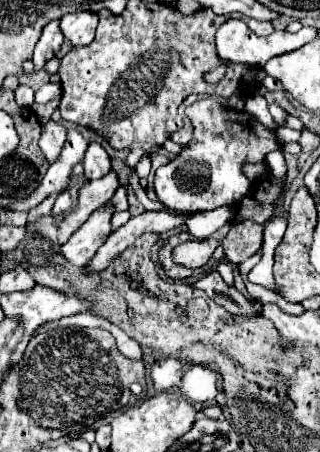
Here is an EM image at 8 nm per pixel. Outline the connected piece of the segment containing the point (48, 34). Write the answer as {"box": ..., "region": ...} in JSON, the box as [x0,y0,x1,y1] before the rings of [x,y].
{"box":[33,20,63,68],"region":[[[53,20],[47,26],[43,26],[41,38],[39,38],[39,42],[35,46],[35,54],[33,54],[35,68],[41,68],[47,60],[51,60],[57,54],[61,44],[63,44],[63,34],[59,28],[59,20]]]}

